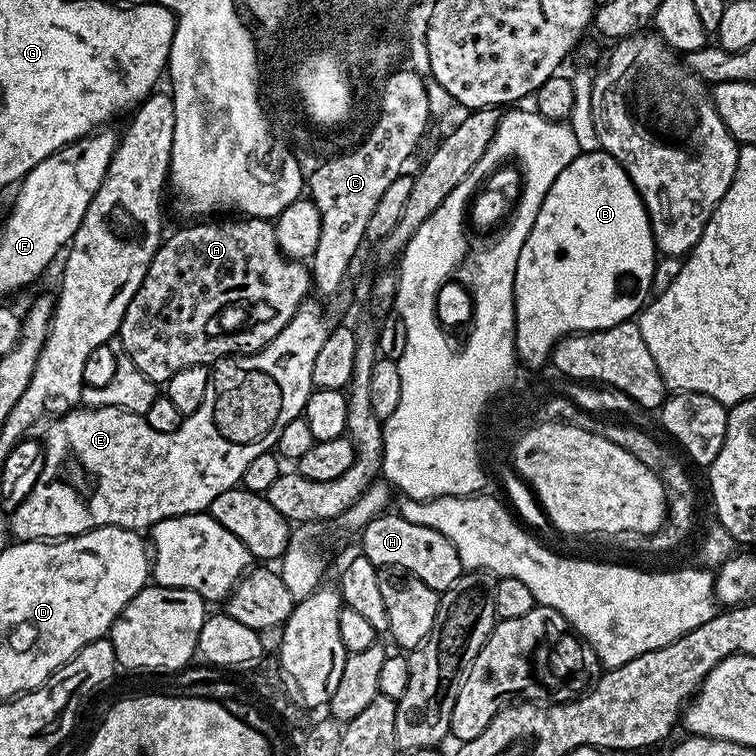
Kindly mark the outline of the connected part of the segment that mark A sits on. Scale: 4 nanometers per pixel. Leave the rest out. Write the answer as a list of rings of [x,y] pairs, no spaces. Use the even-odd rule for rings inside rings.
[[[249,216],[247,218],[224,218],[221,220],[224,220],[221,224],[192,222],[189,223],[192,224],[189,228],[180,228],[172,237],[169,235],[154,254],[149,269],[146,270],[145,280],[142,282],[141,288],[134,294],[133,300],[125,310],[125,316],[122,318],[118,333],[118,341],[120,340],[121,344],[119,347],[122,349],[123,355],[128,356],[134,362],[134,366],[138,366],[138,370],[142,370],[142,374],[146,374],[146,378],[157,386],[167,385],[168,380],[174,378],[174,374],[178,374],[178,370],[186,370],[186,366],[194,366],[195,364],[211,366],[216,361],[221,360],[223,356],[261,352],[271,340],[278,338],[278,334],[282,334],[286,322],[290,322],[290,318],[294,318],[296,311],[300,309],[305,300],[309,299],[310,293],[313,291],[314,285],[309,265],[298,260],[289,260],[280,251],[276,237],[276,226],[271,219]]]

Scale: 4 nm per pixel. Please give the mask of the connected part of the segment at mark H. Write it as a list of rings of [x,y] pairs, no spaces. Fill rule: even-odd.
[[[381,514],[373,518],[358,532],[360,537],[359,551],[377,568],[398,566],[402,570],[410,570],[430,590],[437,594],[444,592],[461,576],[458,550],[454,550],[454,542],[450,538],[438,534],[438,530],[430,530],[430,526],[418,526],[415,522],[406,522],[399,514]]]

